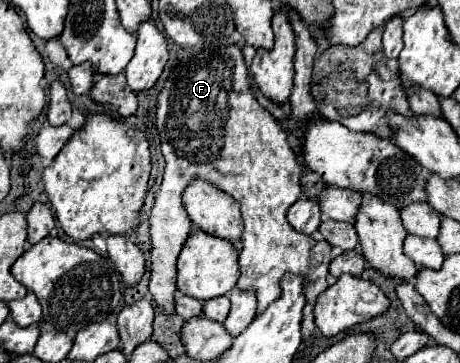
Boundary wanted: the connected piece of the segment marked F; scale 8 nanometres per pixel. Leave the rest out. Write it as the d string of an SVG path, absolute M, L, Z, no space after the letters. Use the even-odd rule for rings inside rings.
M217 45L219 49L201 49L193 51L191 55L185 55L179 59L177 65L173 65L169 77L165 79L165 85L161 93L157 95L157 131L161 135L161 153L165 153L165 173L161 189L155 195L155 205L151 211L151 281L149 281L149 293L153 299L153 305L161 309L163 315L175 313L175 281L177 281L177 257L179 251L193 231L193 223L183 207L183 191L193 179L203 179L215 185L217 189L231 195L243 213L245 231L243 231L243 247L239 253L239 269L241 277L237 287L239 289L255 289L257 301L259 301L259 313L261 309L267 309L269 303L279 299L281 295L281 277L285 273L303 275L305 279L305 297L307 305L303 309L303 339L307 341L311 337L311 331L315 329L313 323L313 307L317 297L327 289L327 273L331 263L331 245L327 241L315 241L309 235L301 235L295 229L291 229L287 217L287 209L301 197L301 165L297 163L297 157L293 149L289 147L287 133L277 125L275 117L255 99L249 83L249 69L245 65L243 53L237 45Z

